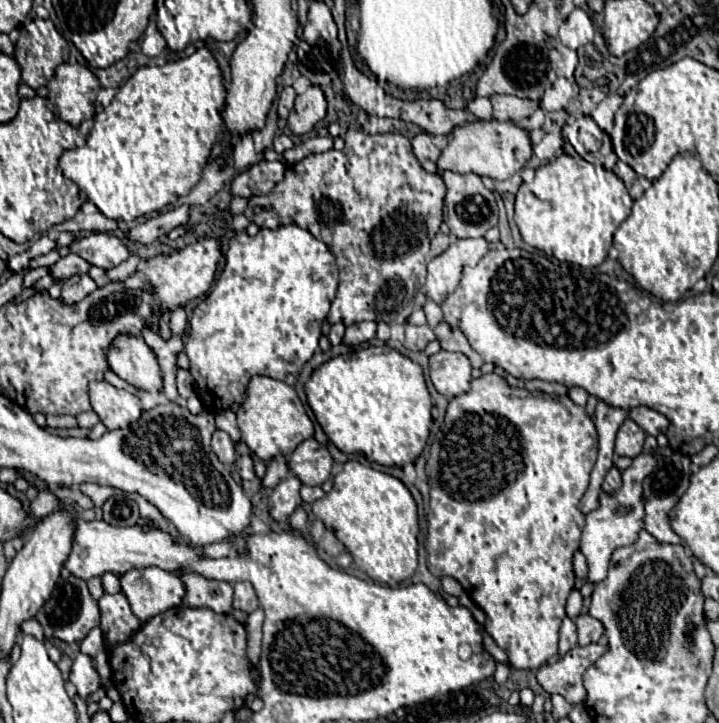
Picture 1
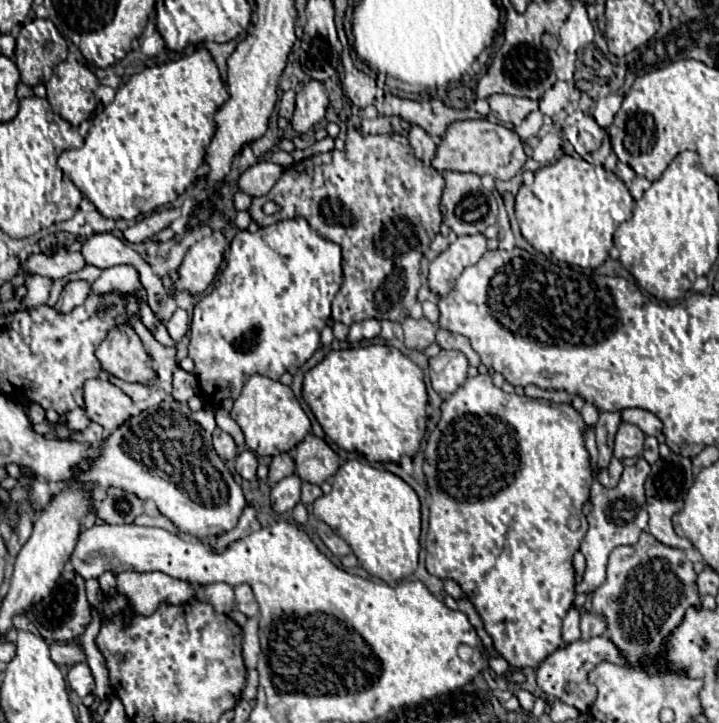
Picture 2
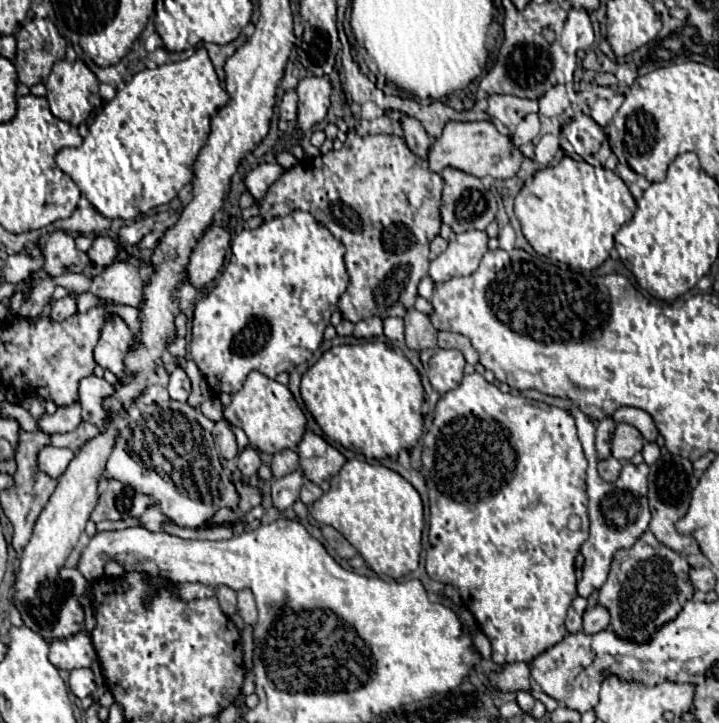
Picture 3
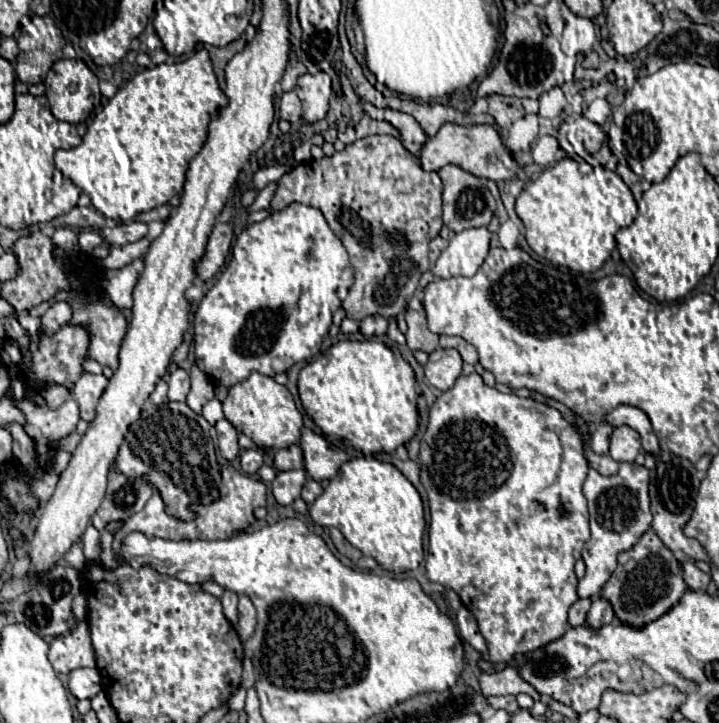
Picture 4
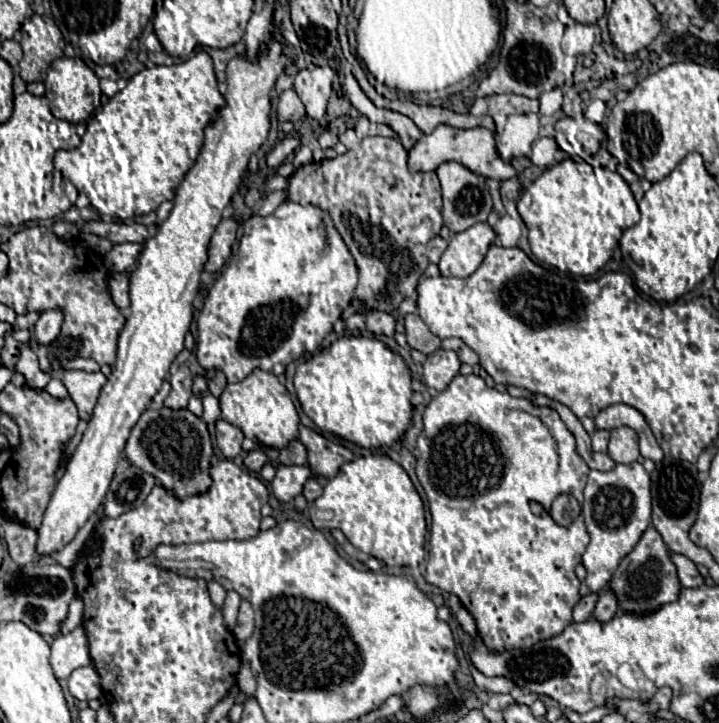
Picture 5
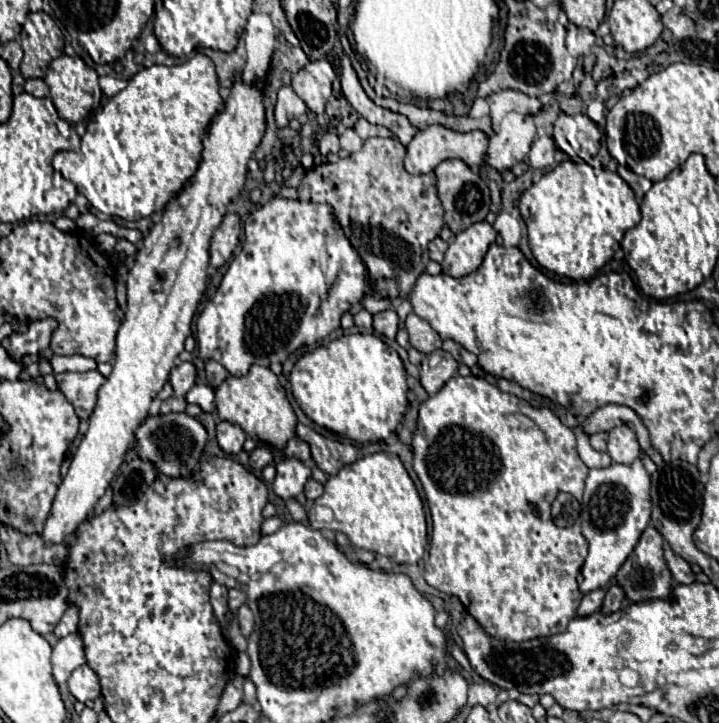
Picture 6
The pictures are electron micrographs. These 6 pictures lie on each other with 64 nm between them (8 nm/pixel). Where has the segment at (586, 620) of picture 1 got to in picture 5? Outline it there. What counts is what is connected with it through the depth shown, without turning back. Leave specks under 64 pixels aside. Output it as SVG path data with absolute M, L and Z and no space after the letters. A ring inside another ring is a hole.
M602 590L598 594L598 602L596 608L592 612L592 616L596 616L596 620L604 622L604 620L612 620L612 616L616 616L618 606L616 606L616 596L610 590Z

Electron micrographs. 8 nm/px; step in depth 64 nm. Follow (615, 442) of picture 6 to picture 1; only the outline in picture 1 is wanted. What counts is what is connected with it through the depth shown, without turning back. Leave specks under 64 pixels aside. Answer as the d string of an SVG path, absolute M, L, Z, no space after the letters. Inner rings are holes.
M626 420L618 434L616 434L616 454L618 456L628 456L628 458L636 458L642 452L644 446L644 438L646 432L634 422L634 420Z

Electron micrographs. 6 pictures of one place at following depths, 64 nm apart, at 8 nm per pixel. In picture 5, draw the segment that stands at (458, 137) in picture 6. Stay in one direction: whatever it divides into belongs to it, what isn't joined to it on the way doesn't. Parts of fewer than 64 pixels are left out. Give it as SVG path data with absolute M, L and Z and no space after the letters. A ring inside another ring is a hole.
M440 124L432 134L424 134L414 148L408 152L408 164L412 172L430 172L436 170L444 162L458 162L472 170L474 174L486 176L486 178L496 178L496 180L508 180L516 176L516 170L510 162L500 160L500 154L496 152L496 140L494 132L488 128L452 128L448 124Z

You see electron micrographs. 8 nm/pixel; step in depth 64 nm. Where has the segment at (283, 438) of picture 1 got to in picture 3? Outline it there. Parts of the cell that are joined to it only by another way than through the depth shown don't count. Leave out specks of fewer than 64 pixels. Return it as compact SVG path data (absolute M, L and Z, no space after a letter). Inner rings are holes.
M252 372L246 378L242 390L232 394L230 406L224 408L224 418L230 424L242 428L248 436L250 446L264 454L294 450L306 432L306 416L300 410L298 402L294 400L292 392L288 390L288 386L284 386L260 372Z

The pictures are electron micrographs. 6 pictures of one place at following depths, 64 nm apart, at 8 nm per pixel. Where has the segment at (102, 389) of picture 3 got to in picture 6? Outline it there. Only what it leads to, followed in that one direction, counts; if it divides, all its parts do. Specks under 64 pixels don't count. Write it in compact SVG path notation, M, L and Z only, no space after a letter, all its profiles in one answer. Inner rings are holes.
M94 370L94 372L62 372L62 374L54 374L54 378L60 386L60 392L76 408L78 418L88 420L96 406L98 388L104 384L106 378L98 370Z

